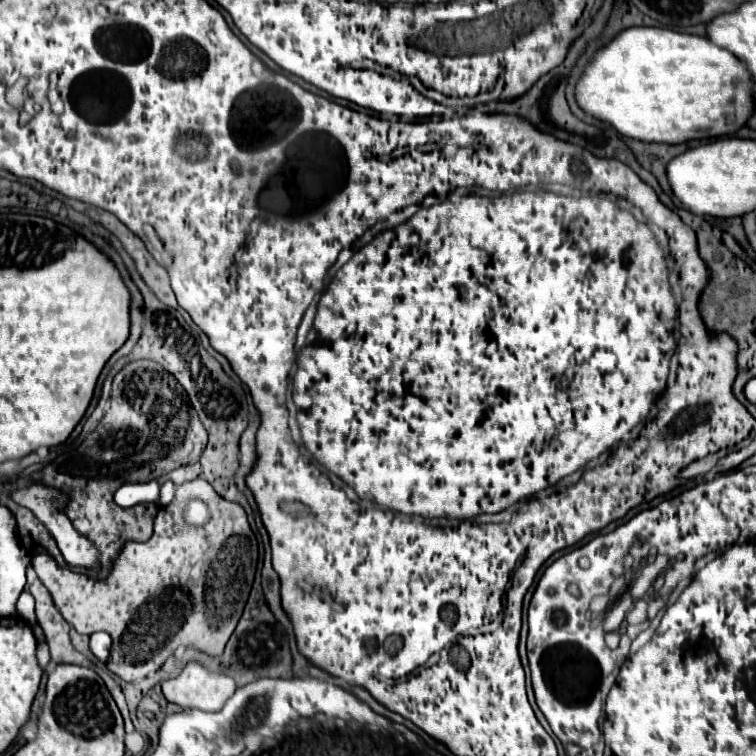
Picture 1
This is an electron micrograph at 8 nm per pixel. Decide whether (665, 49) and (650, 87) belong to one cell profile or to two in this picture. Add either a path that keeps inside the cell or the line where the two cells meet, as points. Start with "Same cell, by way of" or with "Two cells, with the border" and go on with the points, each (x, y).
Same cell, by way of (659, 69)

